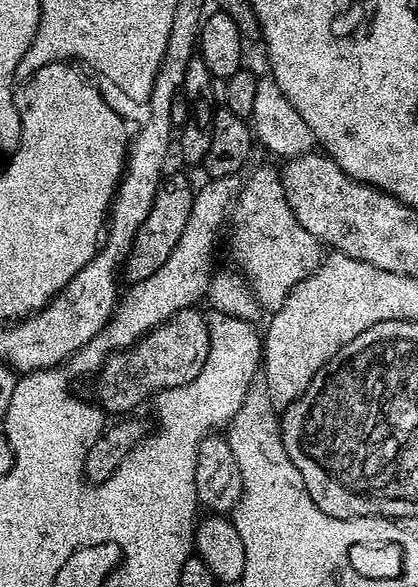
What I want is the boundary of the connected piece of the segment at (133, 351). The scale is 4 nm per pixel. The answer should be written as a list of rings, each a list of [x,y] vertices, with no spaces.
[[[185,307],[170,315],[161,325],[156,325],[146,336],[128,349],[112,354],[95,374],[96,397],[105,414],[128,415],[144,400],[155,398],[164,389],[177,391],[197,378],[210,351],[209,318],[196,309]]]

